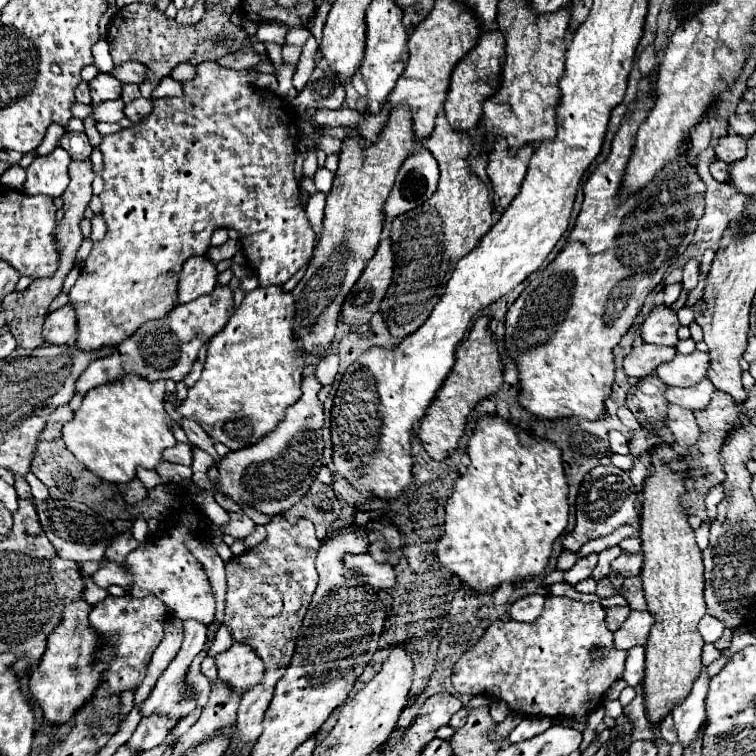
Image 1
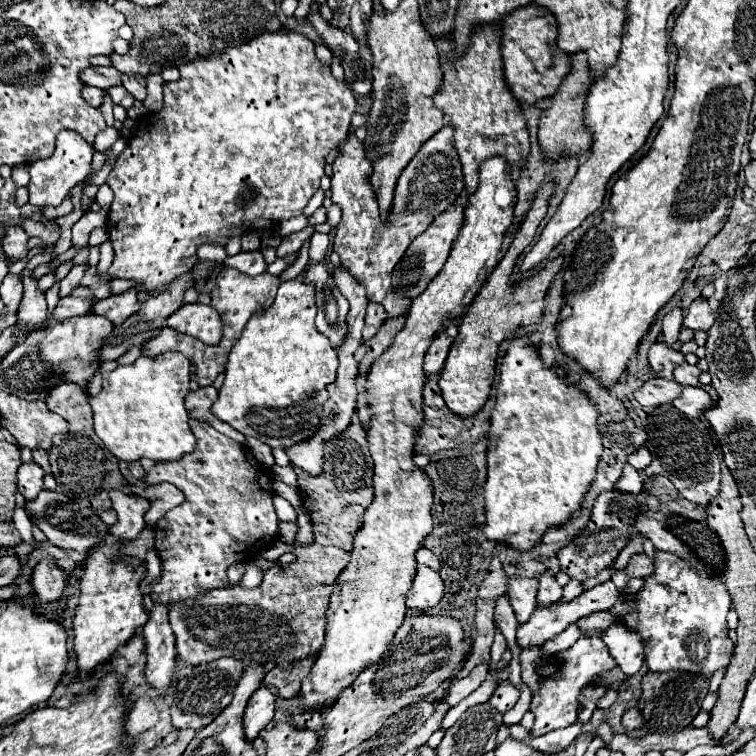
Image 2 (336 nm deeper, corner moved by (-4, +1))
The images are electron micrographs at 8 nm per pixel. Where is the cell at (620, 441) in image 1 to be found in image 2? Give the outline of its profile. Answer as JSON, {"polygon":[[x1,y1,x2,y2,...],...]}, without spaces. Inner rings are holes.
{"polygon":[[640,447,636,453,632,453,632,455,628,455,628,463,632,465,632,467,636,467,638,471,640,469,644,469,646,465,650,465,650,453,648,453,648,449,646,447]]}

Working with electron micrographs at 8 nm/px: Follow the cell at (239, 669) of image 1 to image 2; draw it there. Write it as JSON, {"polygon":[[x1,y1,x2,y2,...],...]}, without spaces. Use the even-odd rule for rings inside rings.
{"polygon":[[258,687,248,705,246,705,246,713,244,713,244,731,246,731,246,739,254,741,260,733,260,729,264,729,272,717,274,717,274,693,268,687]]}

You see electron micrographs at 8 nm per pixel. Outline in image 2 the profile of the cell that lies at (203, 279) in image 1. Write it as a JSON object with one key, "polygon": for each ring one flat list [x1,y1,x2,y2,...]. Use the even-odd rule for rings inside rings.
{"polygon":[[186,303,178,311,174,311,164,327,172,327,180,333,192,335,206,345,216,345,222,337,222,321,216,309,202,303]]}

